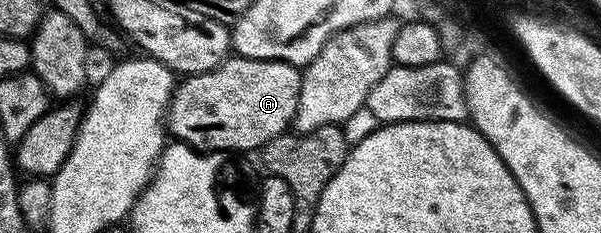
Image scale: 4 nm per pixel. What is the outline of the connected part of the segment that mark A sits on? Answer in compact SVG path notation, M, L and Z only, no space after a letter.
M232 55L213 71L184 76L176 84L171 106L167 108L166 128L176 142L200 151L226 151L240 155L246 149L262 150L272 139L288 132L294 122L302 78L303 74L296 66L284 61L262 61Z

